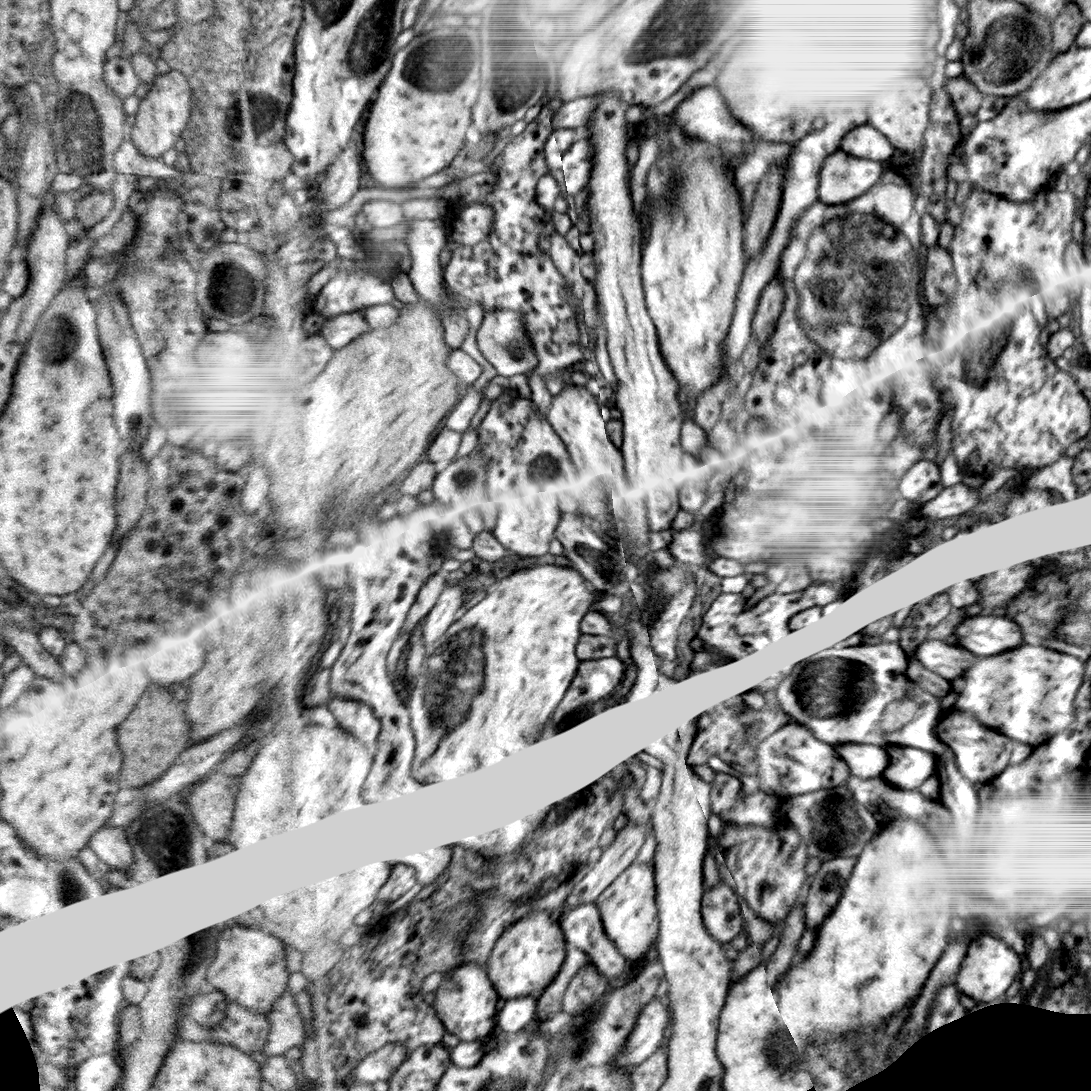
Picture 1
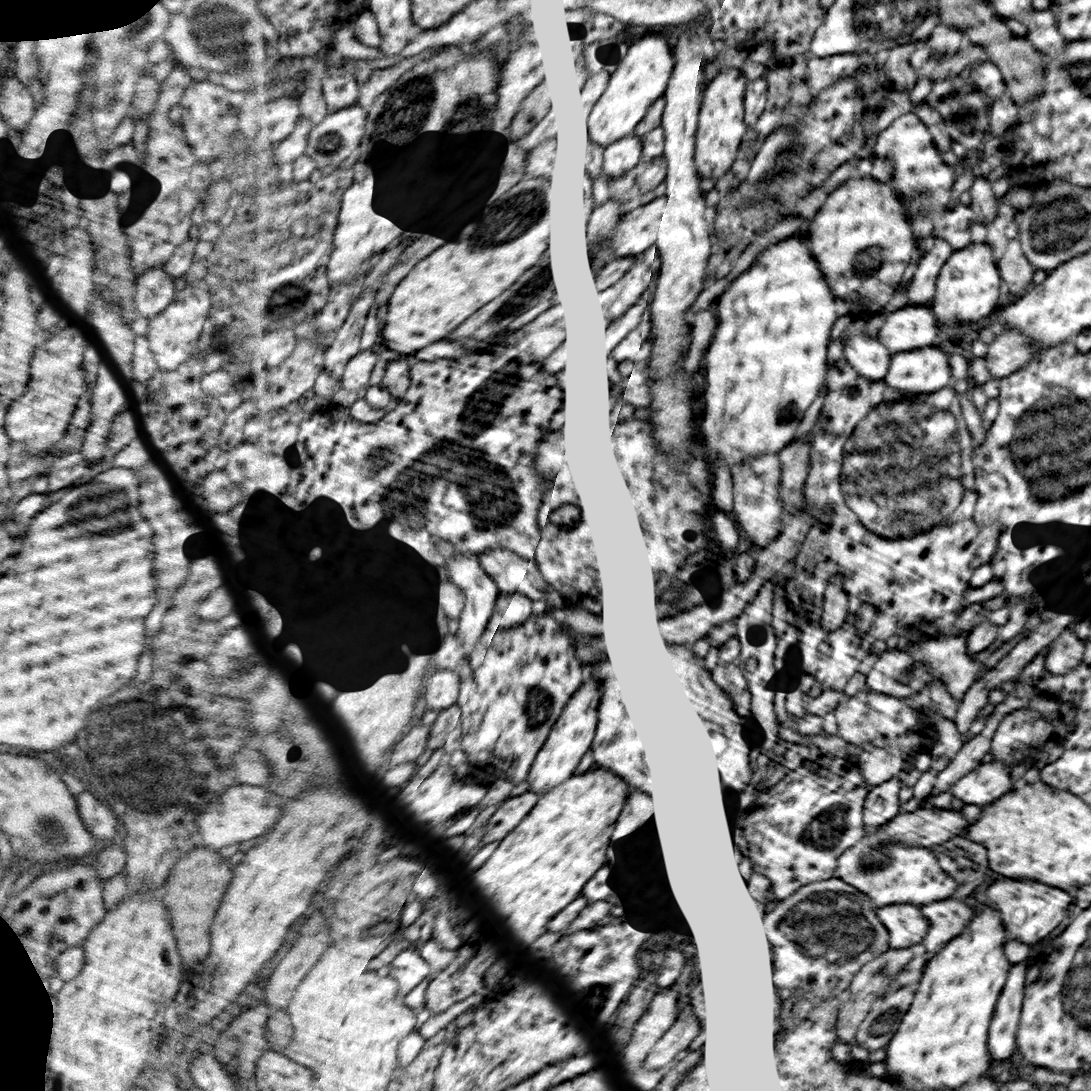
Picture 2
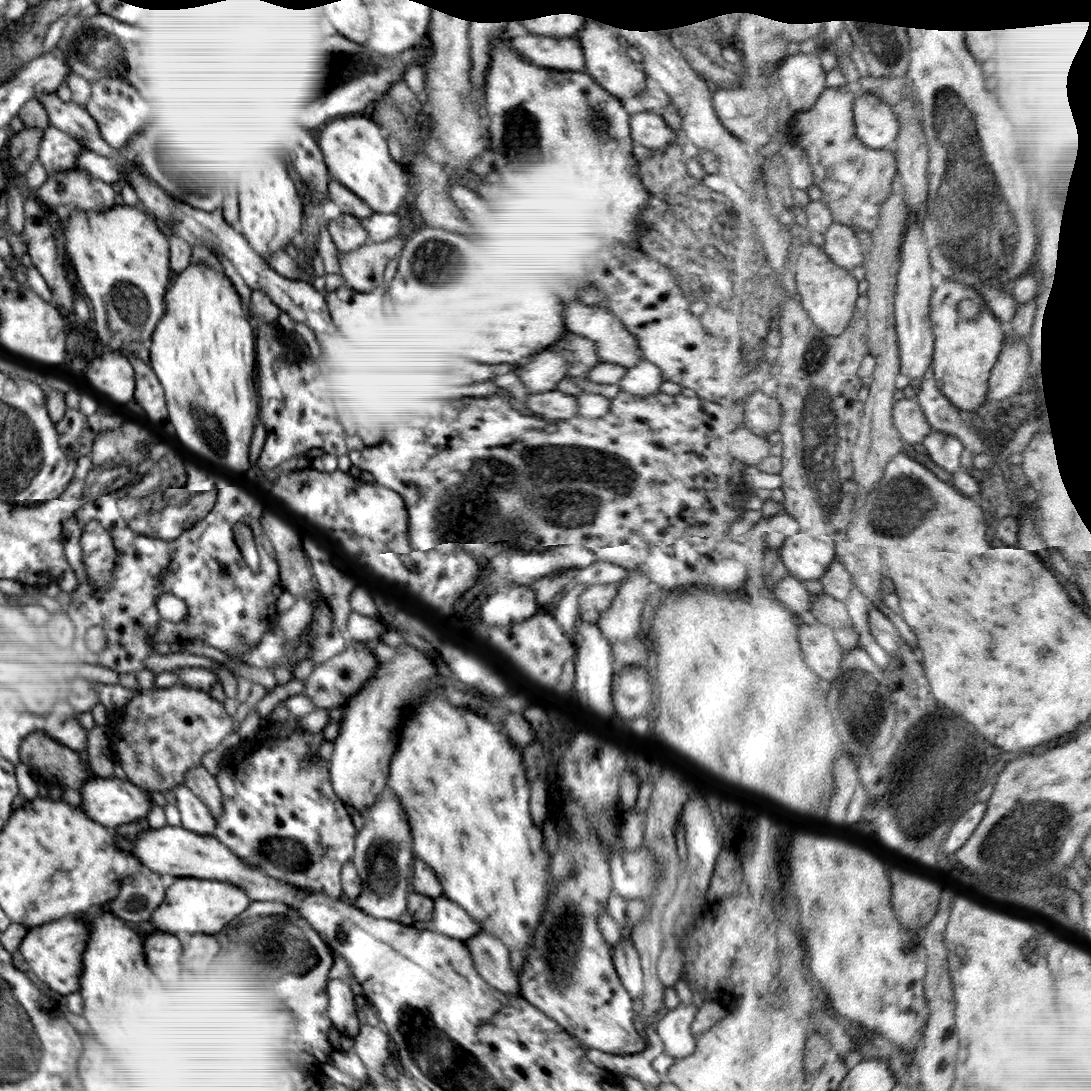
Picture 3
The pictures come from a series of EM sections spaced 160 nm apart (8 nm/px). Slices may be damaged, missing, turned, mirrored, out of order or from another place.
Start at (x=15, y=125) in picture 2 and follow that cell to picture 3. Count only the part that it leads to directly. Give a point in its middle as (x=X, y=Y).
(x=983, y=36)

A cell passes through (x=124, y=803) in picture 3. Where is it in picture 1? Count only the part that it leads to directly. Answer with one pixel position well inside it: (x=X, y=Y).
(x=985, y=634)

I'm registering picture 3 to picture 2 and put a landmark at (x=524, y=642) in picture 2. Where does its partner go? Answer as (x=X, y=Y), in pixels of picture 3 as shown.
(x=501, y=636)

